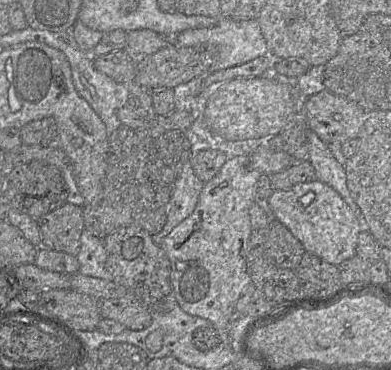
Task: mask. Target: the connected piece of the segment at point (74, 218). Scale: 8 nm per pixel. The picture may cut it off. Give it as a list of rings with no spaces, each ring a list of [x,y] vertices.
[[[65,202],[36,220],[42,247],[77,255],[85,228],[82,206]]]

